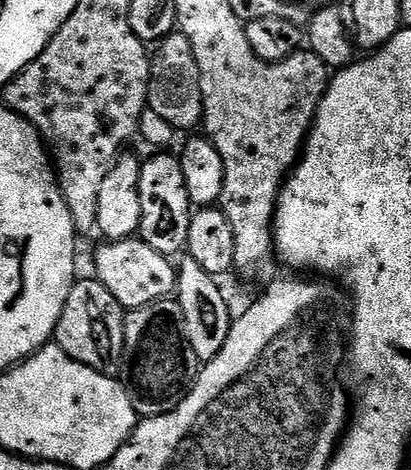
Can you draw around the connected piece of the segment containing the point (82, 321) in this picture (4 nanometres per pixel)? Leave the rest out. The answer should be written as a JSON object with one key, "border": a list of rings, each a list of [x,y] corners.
{"border":[[[97,279],[91,281],[76,280],[75,286],[69,291],[69,299],[65,299],[65,307],[61,311],[61,319],[55,328],[54,344],[60,345],[77,363],[85,363],[85,367],[93,367],[93,371],[103,373],[107,377],[118,378],[123,364],[123,306],[109,295],[109,291]]]}

